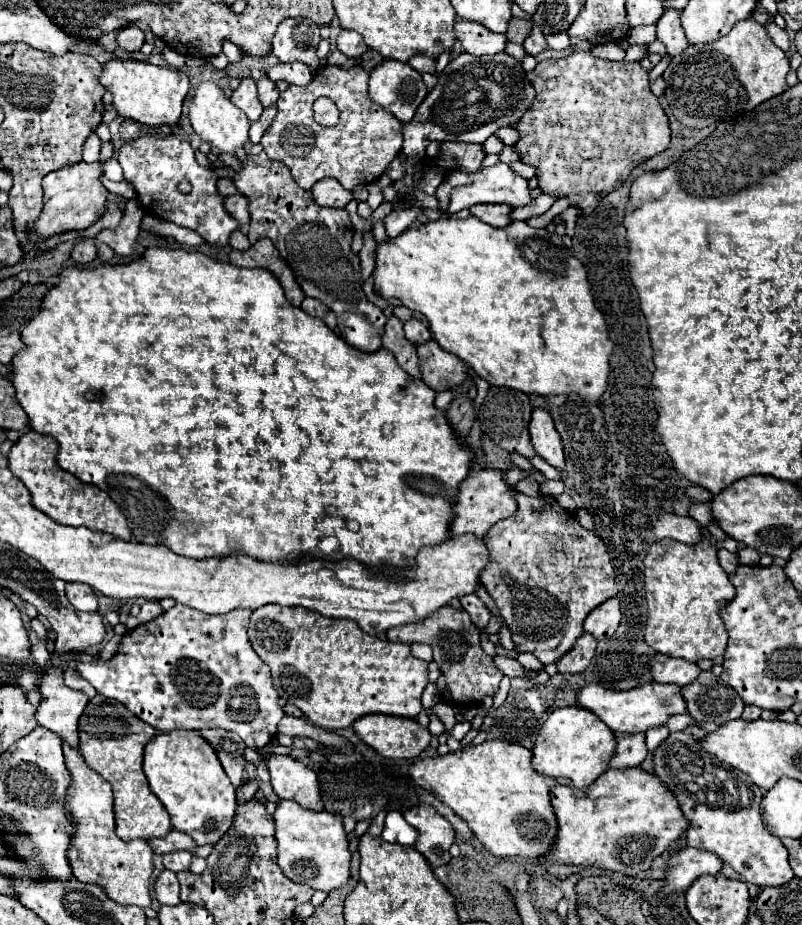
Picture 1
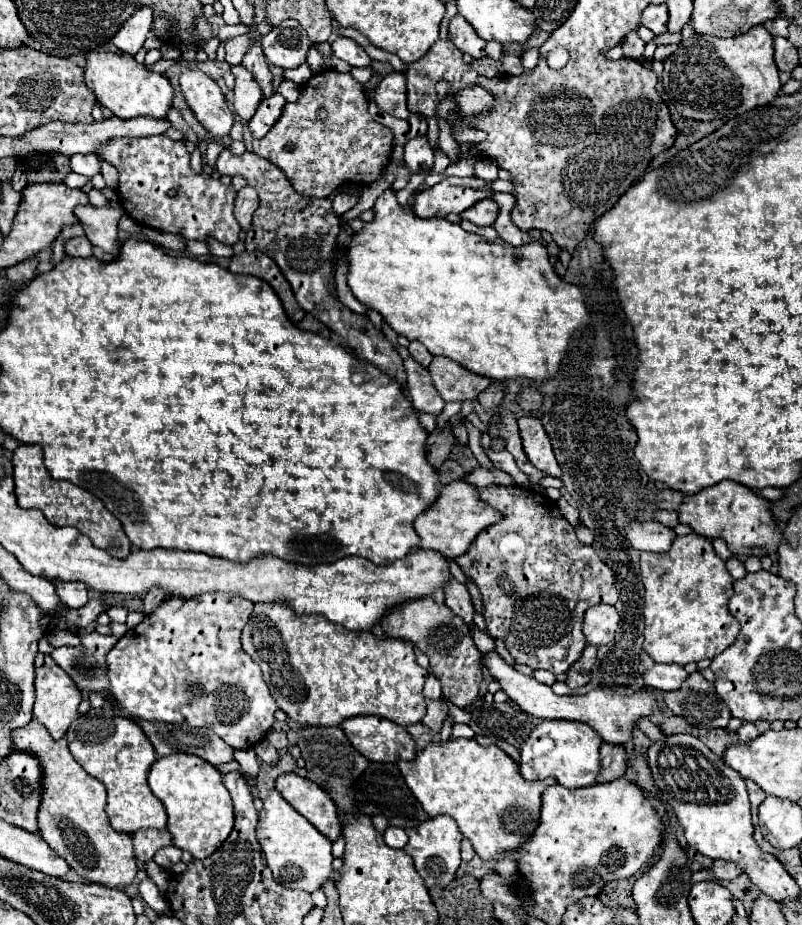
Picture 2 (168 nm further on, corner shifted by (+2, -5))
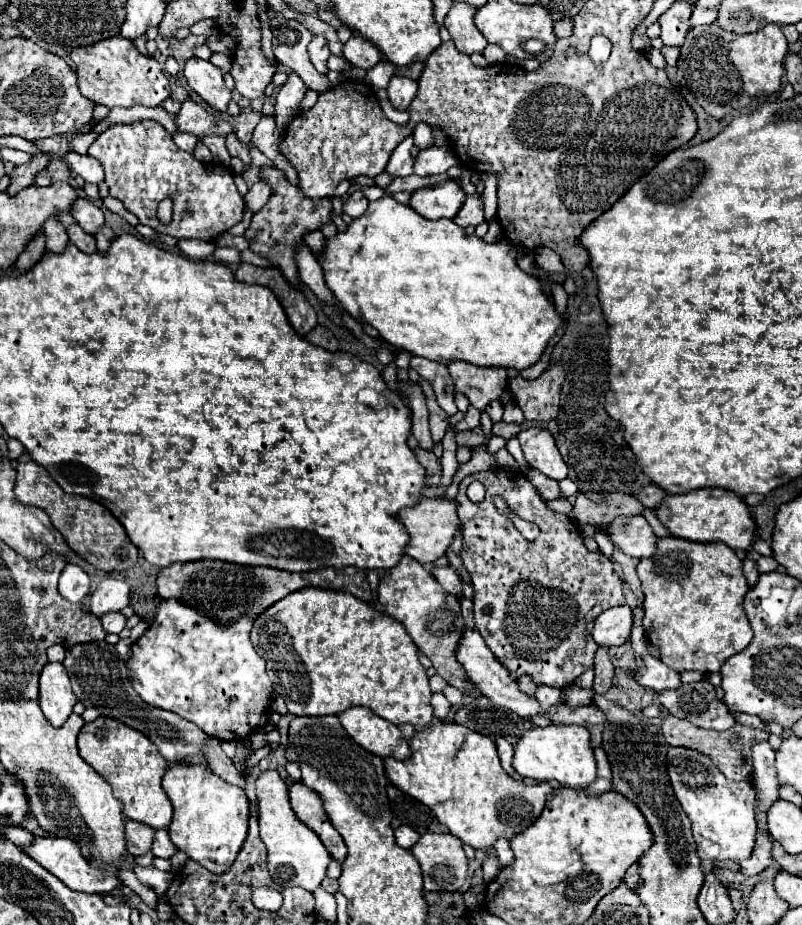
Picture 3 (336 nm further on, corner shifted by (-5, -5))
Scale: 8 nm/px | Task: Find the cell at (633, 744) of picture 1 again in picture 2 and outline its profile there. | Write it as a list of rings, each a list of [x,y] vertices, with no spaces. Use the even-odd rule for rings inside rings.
[[[601,744],[601,772],[597,782],[611,782],[617,780],[625,774],[625,756],[629,756],[629,752],[625,752],[625,746],[621,744]]]

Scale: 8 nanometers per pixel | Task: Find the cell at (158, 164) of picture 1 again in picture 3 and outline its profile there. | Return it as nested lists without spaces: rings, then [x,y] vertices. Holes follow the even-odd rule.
[[[154,120],[110,126],[88,148],[88,154],[102,164],[110,196],[118,198],[140,224],[160,234],[170,234],[178,240],[198,238],[214,242],[218,234],[242,220],[244,198],[234,184],[232,170],[222,164],[204,164],[196,160],[194,154],[180,150],[164,126]],[[164,198],[172,198],[174,204],[174,216],[168,226],[160,224],[156,218],[156,208]]]

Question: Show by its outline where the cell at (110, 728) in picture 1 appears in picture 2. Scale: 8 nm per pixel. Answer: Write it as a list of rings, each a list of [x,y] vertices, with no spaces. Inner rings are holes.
[[[103,706],[103,708],[91,708],[87,714],[81,714],[71,728],[65,734],[67,744],[71,754],[75,756],[75,760],[97,780],[101,780],[107,788],[107,816],[111,820],[111,826],[119,832],[139,832],[139,830],[147,830],[147,828],[155,828],[155,830],[163,830],[167,826],[167,814],[165,808],[161,804],[159,798],[155,798],[155,794],[151,792],[149,784],[147,784],[147,772],[149,766],[153,764],[153,760],[157,758],[153,744],[149,742],[149,738],[145,736],[145,732],[141,730],[139,724],[135,724],[129,718],[117,716],[113,712],[111,706]]]

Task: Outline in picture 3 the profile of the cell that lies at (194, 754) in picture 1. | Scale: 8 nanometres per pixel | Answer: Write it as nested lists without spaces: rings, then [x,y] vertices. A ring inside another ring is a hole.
[[[174,764],[166,770],[162,786],[174,806],[174,818],[168,826],[172,844],[210,872],[226,872],[248,834],[250,802],[244,790],[220,780],[204,764]]]

